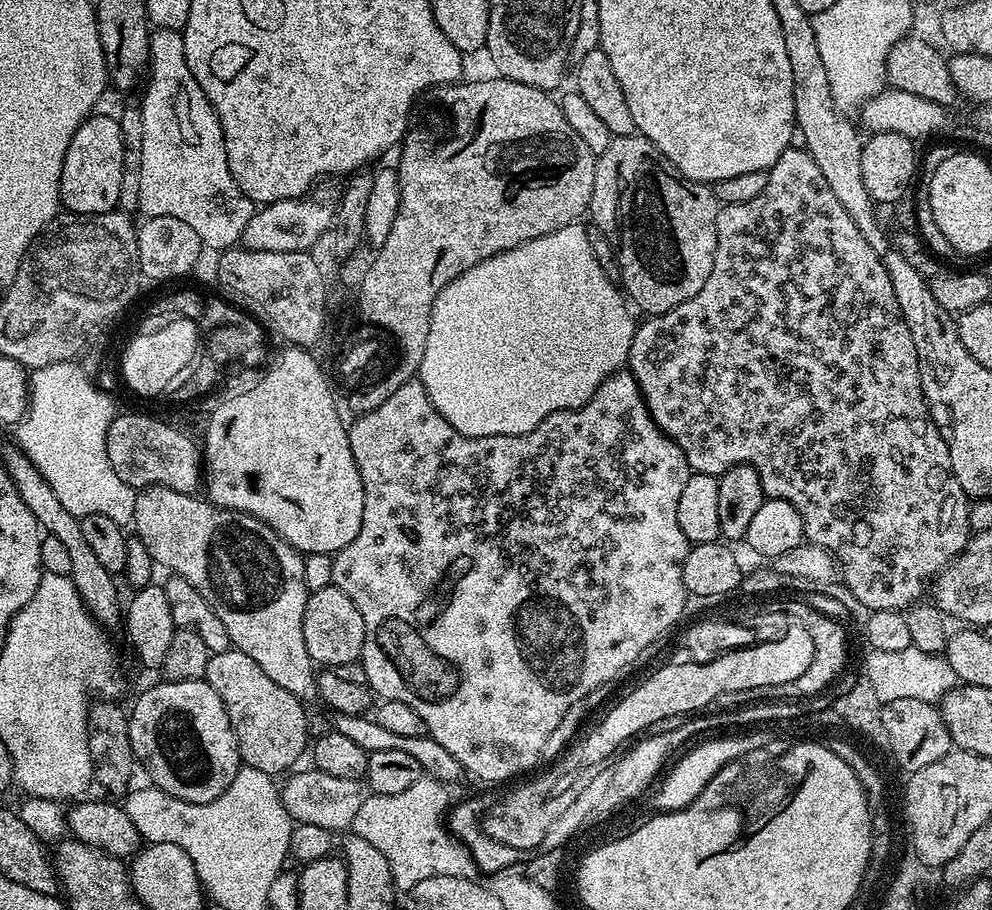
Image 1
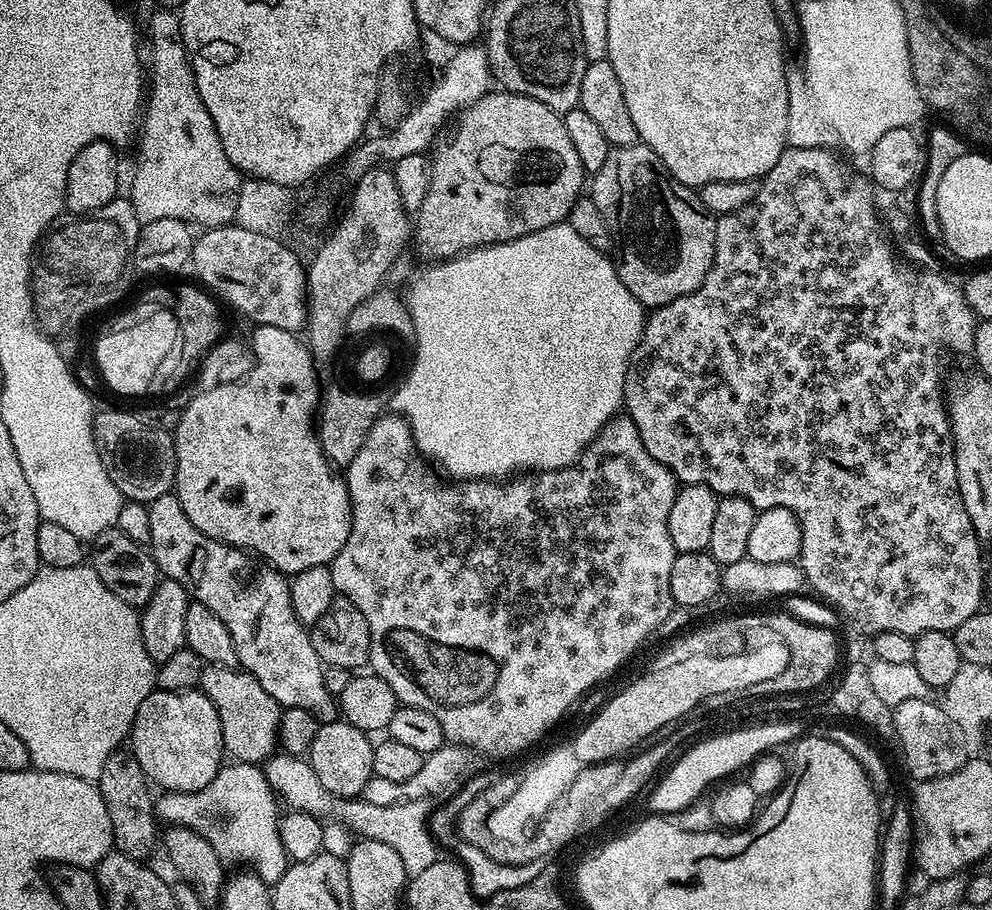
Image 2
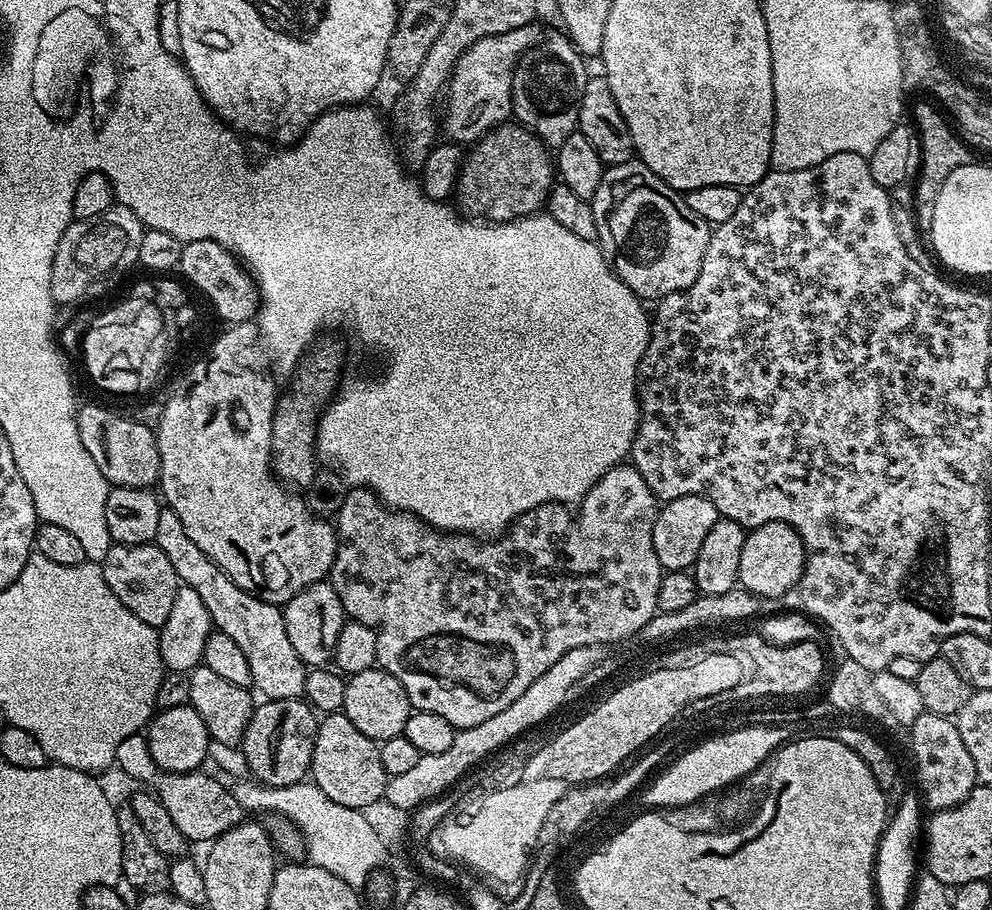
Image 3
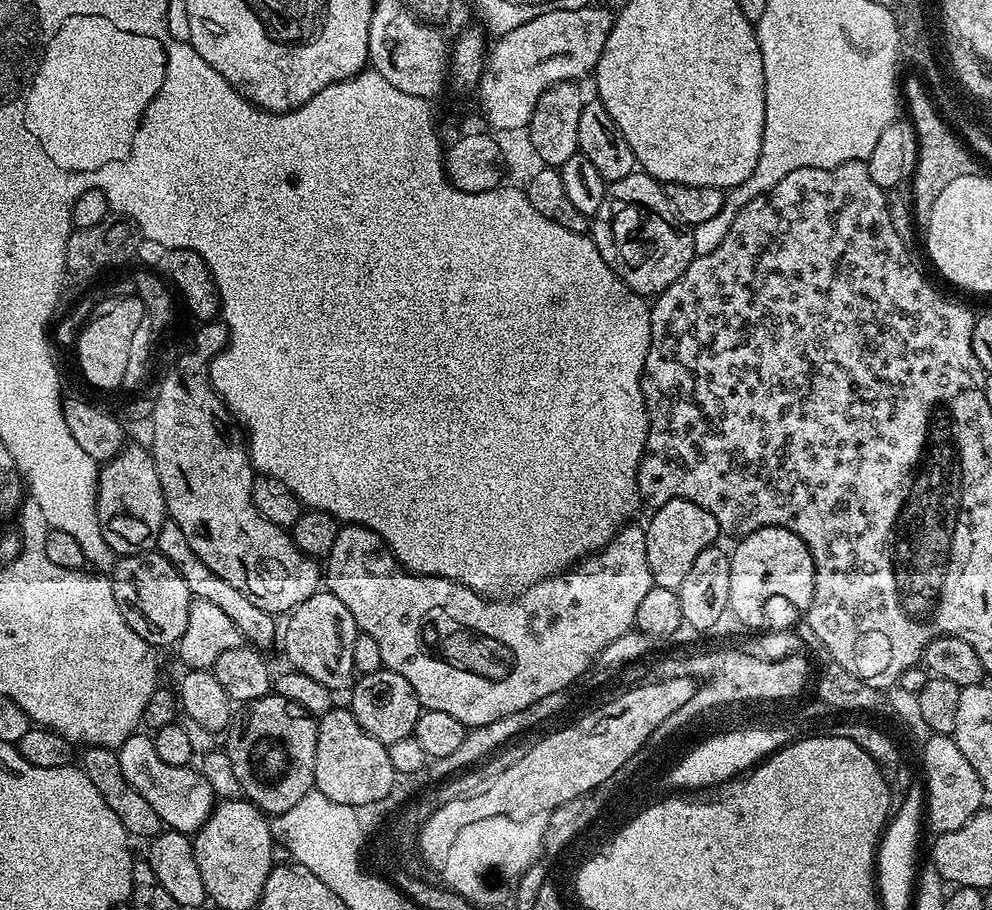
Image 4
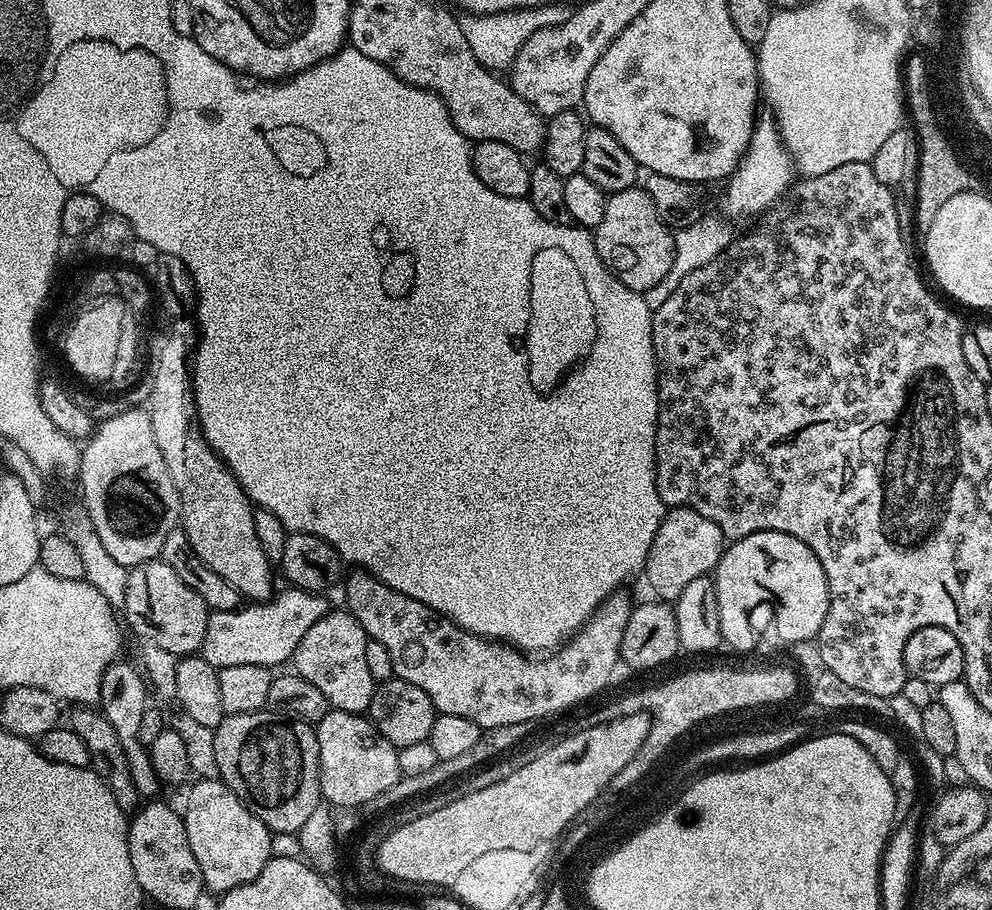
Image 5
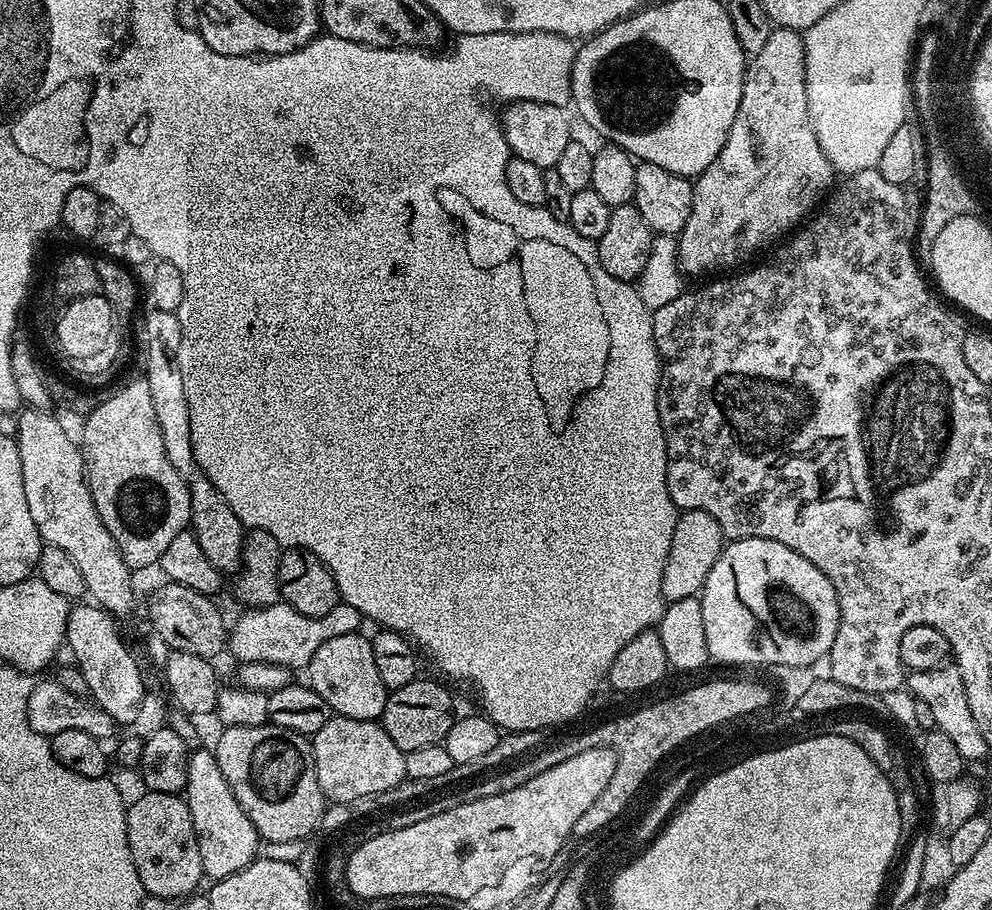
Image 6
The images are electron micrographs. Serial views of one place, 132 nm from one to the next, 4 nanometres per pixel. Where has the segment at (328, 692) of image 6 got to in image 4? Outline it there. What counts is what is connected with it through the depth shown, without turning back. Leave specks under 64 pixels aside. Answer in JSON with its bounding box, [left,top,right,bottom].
[282,590,358,694]

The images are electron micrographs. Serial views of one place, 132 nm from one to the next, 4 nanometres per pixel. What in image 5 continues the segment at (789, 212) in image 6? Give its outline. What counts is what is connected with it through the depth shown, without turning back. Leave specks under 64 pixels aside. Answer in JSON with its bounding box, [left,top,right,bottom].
[723,119,794,217]

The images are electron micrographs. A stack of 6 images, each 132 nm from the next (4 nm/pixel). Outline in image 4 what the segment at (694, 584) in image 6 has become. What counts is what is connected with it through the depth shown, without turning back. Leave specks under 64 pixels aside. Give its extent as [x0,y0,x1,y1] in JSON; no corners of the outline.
[644,500,722,588]

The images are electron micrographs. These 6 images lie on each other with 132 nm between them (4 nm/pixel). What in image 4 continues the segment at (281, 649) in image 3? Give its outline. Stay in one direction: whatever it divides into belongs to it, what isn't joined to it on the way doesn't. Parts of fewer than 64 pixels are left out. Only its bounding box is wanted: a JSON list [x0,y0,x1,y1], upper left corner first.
[155,518,277,650]

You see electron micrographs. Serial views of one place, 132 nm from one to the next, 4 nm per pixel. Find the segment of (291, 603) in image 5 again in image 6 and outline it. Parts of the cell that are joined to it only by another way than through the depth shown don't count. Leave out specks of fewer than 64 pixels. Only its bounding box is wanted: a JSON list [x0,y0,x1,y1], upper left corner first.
[227,602,362,670]

